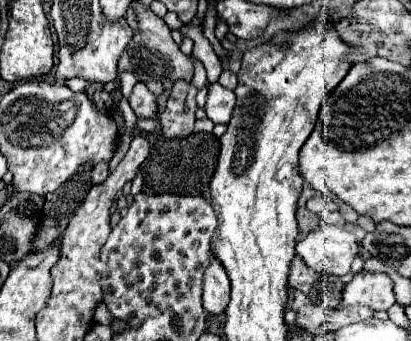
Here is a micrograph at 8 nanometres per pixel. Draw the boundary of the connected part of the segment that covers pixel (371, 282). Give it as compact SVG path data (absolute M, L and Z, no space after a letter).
M359 271L343 289L343 305L367 305L375 311L395 305L393 281L385 273Z

